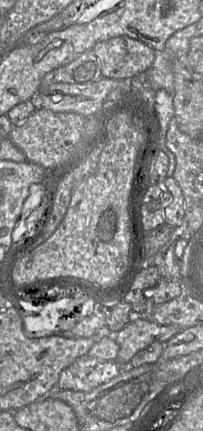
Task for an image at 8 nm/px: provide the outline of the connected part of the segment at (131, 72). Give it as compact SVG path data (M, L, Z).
M127 35L97 42L92 50L100 61L102 76L113 79L131 79L146 72L156 53L146 43Z

